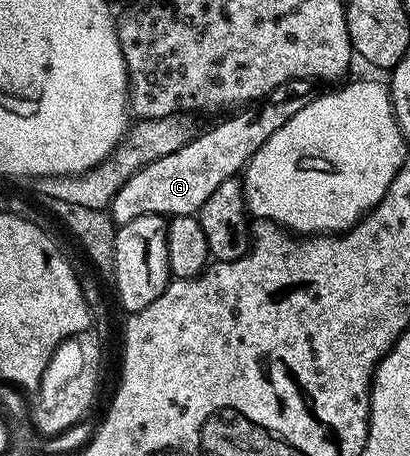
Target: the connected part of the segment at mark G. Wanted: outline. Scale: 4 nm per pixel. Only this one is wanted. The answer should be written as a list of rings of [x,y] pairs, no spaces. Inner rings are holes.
[[[306,78],[289,80],[285,85],[273,88],[273,92],[258,104],[236,109],[234,111],[236,114],[232,118],[217,123],[212,130],[207,130],[204,134],[203,131],[196,133],[193,141],[185,144],[185,148],[177,148],[177,152],[169,152],[169,156],[161,156],[161,160],[153,160],[147,166],[141,167],[135,175],[125,181],[124,186],[113,196],[109,207],[111,219],[119,226],[124,226],[129,224],[129,220],[137,220],[137,216],[149,216],[150,214],[198,215],[205,200],[209,200],[209,196],[213,196],[213,192],[217,192],[220,184],[236,177],[246,167],[247,161],[261,148],[261,144],[265,144],[265,140],[269,140],[269,136],[273,136],[273,132],[277,132],[277,128],[281,128],[281,124],[285,124],[293,116],[297,116],[297,112],[301,112],[301,108],[305,108],[305,104],[309,104],[311,99],[316,97],[317,90],[311,86],[314,85]]]

